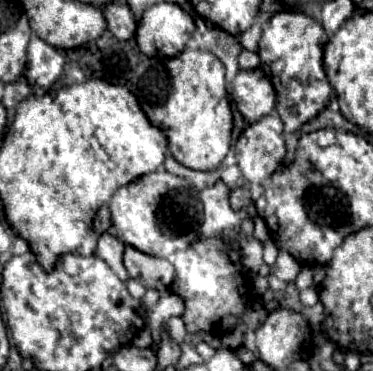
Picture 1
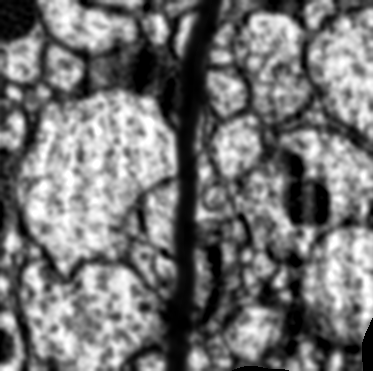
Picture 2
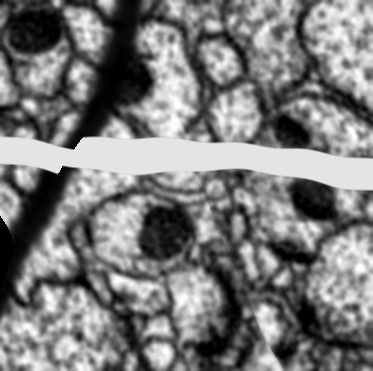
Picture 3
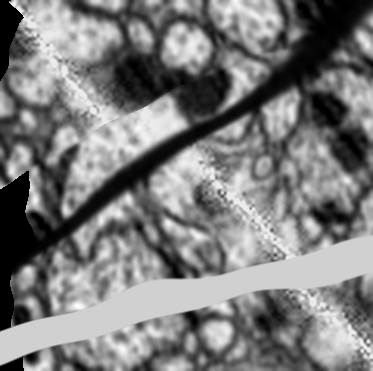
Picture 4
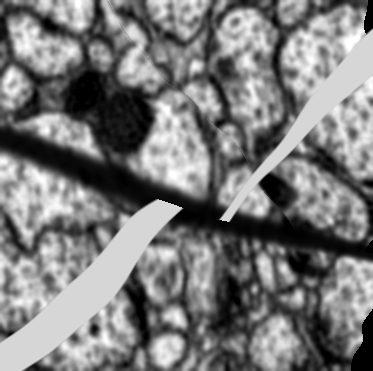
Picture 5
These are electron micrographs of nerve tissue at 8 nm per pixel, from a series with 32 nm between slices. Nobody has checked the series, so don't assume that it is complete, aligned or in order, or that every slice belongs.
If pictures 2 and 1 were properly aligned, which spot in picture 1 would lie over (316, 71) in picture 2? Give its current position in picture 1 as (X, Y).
(334, 74)

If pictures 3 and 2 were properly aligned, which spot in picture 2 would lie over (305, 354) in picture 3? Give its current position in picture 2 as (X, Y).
(306, 356)

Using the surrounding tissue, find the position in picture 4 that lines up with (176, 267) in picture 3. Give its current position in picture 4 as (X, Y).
(228, 221)

